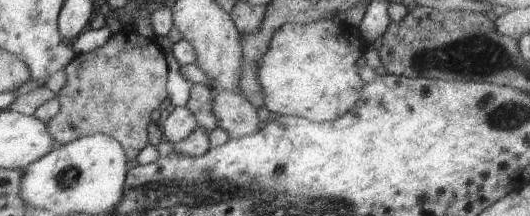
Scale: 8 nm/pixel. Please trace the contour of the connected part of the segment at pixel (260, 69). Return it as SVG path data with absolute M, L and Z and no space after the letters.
M319 19L316 22L307 24L298 23L286 23L280 26L280 29L276 30L271 34L270 40L268 40L268 46L266 46L266 52L262 54L260 60L256 64L256 82L260 86L260 92L262 92L262 104L268 110L269 113L278 113L280 116L292 116L292 117L302 117L306 120L313 122L325 122L332 121L342 116L350 106L354 105L354 102L358 100L358 92L362 90L363 81L360 80L358 76L358 66L356 66L356 60L364 54L366 46L356 29L344 24L334 24L332 19Z

